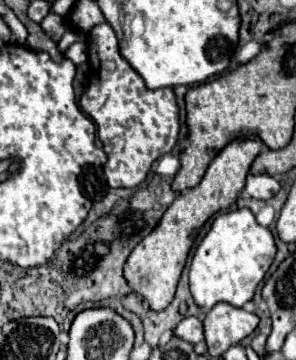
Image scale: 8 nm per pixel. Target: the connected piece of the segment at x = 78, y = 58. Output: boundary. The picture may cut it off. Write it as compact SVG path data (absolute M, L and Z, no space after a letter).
M78 43L78 47L68 47L66 51L64 51L64 57L66 59L70 59L72 63L84 63L88 57L86 57L86 43Z

